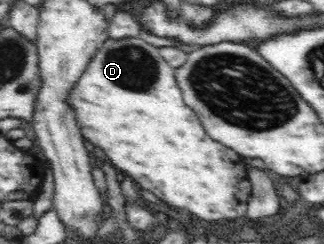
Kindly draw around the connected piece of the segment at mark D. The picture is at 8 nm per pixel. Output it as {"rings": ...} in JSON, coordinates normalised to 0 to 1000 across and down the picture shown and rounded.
{"rings":[[[429,148],[336,152],[293,213],[278,258],[269,299],[244,324],[244,348],[219,365],[219,447],[231,447],[250,545],[275,586],[312,611],[367,701],[404,717],[435,766],[478,791],[525,848],[657,906],[756,881],[762,840],[750,840],[750,807],[769,816],[775,758],[762,742],[750,652],[633,545],[620,496],[571,430],[534,324],[534,283],[491,225],[491,193]]]}

